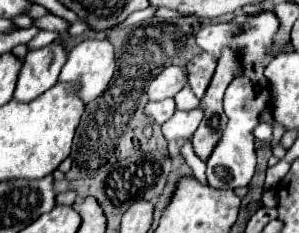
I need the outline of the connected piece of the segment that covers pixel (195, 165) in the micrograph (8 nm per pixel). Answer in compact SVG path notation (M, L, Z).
M191 139L187 140L181 147L181 154L187 165L191 168L195 178L202 184L207 185L206 162L202 161L194 152Z

